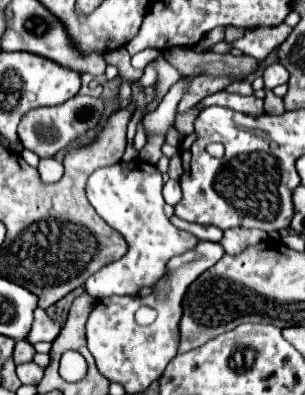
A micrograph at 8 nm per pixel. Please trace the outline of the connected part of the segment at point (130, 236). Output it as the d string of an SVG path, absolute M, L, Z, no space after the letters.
M134 159L130 163L120 161L90 175L86 183L86 195L92 207L112 229L122 233L128 243L128 253L122 259L102 267L86 281L84 289L94 299L104 299L112 295L134 297L142 287L154 287L166 275L166 263L174 255L182 255L198 245L198 239L192 233L180 231L164 215L166 203L162 196L163 185L158 167L140 159Z

